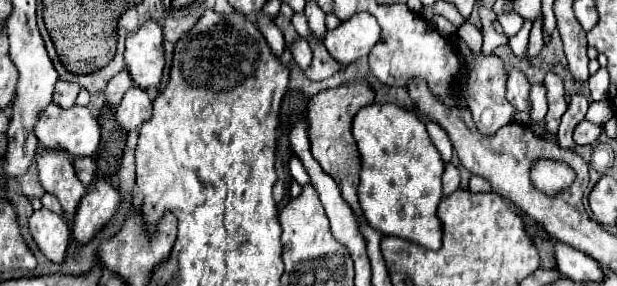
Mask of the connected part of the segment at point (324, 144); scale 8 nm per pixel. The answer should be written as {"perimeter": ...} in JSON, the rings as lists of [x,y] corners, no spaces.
{"perimeter":[[[351,82],[347,86],[339,86],[333,90],[323,90],[315,96],[315,100],[309,102],[309,112],[307,118],[311,122],[311,130],[309,130],[309,138],[311,138],[311,150],[315,160],[321,164],[323,172],[329,174],[331,178],[335,178],[335,182],[341,188],[343,200],[351,206],[353,214],[363,218],[363,210],[359,206],[359,196],[357,196],[357,188],[359,188],[359,170],[361,166],[357,164],[357,148],[355,148],[355,140],[351,136],[351,122],[355,118],[355,114],[373,104],[373,92],[369,88],[369,82]]]}

